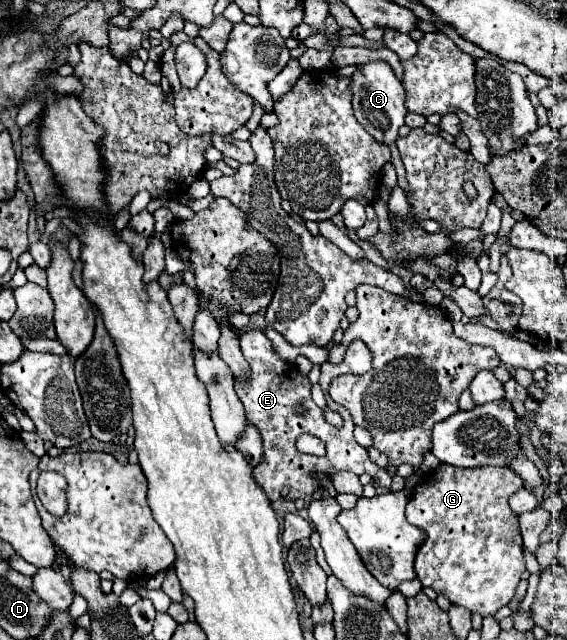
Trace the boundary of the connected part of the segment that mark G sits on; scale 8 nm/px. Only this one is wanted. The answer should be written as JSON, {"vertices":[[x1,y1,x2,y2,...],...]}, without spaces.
{"vertices":[[440,464,434,474,430,478,426,478,424,482,420,482,414,492,412,492,412,498,406,506,406,520,414,526,418,526,426,538,422,542,422,546,416,550,416,576,420,578,422,586,424,588,432,588,434,592,438,594,444,594,452,604,458,604,458,606,464,606,466,610,470,610,472,614,480,614,482,618,486,616,494,616,502,606,506,606,514,594,516,594,516,588,518,588,518,582,520,582,520,576,524,574,526,566,524,566,524,544,522,544,522,532,520,532,520,526,518,526,518,516,514,514,514,510,510,510,510,504,508,504,508,498,510,494,518,492,520,488,524,486,522,478,510,470,510,468,496,468,496,466,482,466,482,468,456,468,456,466,450,466,450,464]]}

